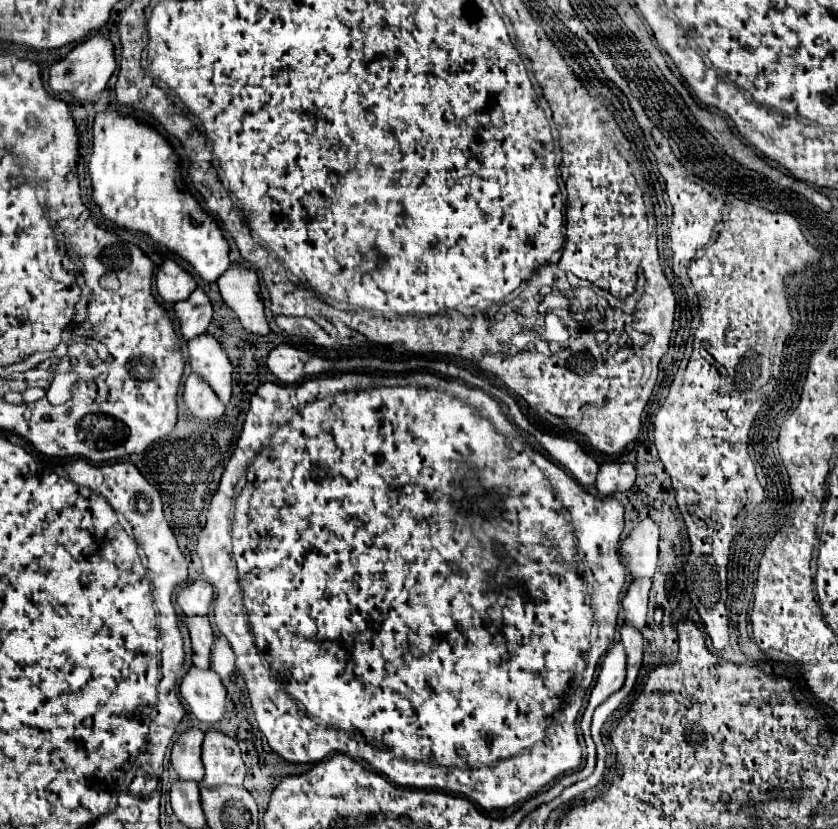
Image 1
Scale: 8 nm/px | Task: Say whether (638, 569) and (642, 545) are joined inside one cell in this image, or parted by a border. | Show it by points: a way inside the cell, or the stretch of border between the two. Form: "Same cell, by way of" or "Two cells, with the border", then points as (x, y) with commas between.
Same cell, by way of (647, 561)

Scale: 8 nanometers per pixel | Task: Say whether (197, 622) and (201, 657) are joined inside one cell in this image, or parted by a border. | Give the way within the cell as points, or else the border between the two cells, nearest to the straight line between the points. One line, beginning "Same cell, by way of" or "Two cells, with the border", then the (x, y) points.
Same cell, by way of (196, 640)

